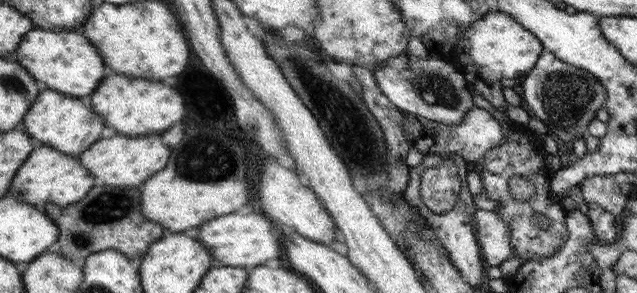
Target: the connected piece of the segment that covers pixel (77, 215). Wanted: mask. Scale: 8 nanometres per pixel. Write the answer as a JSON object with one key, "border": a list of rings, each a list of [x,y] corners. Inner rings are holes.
{"border":[[[97,185],[81,203],[59,207],[53,203],[44,204],[43,209],[57,224],[61,231],[61,239],[57,238],[59,255],[65,259],[71,259],[73,263],[82,265],[89,255],[100,251],[120,251],[129,259],[143,258],[151,249],[153,242],[156,242],[165,232],[163,226],[145,220],[145,216],[139,213],[139,189],[137,187],[115,187],[115,197],[107,197],[107,187]],[[119,199],[121,199],[121,223],[119,223]]]}

